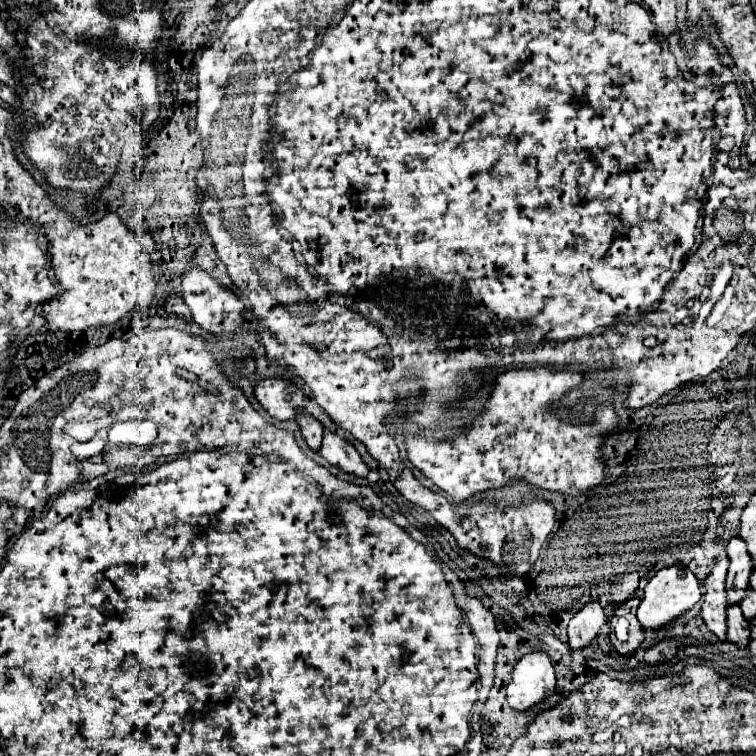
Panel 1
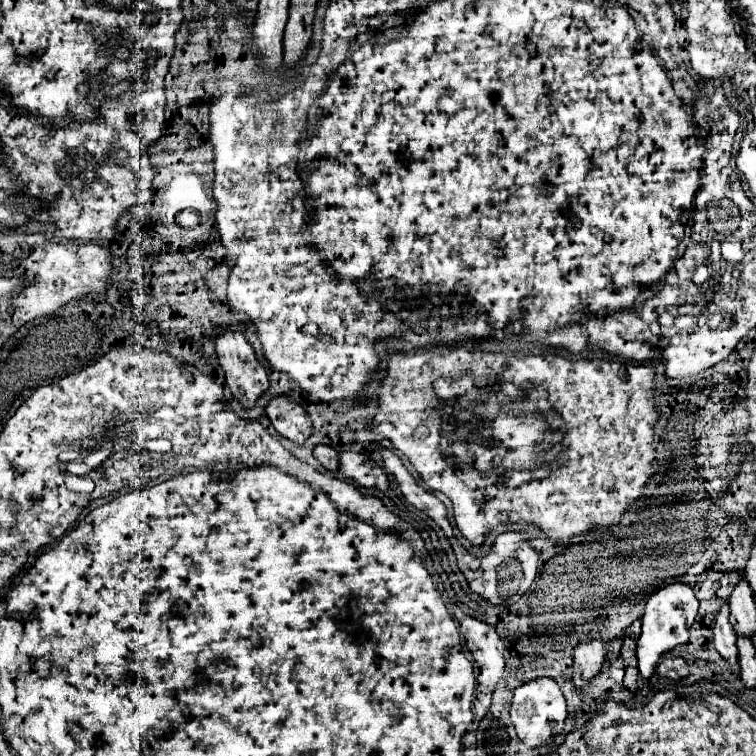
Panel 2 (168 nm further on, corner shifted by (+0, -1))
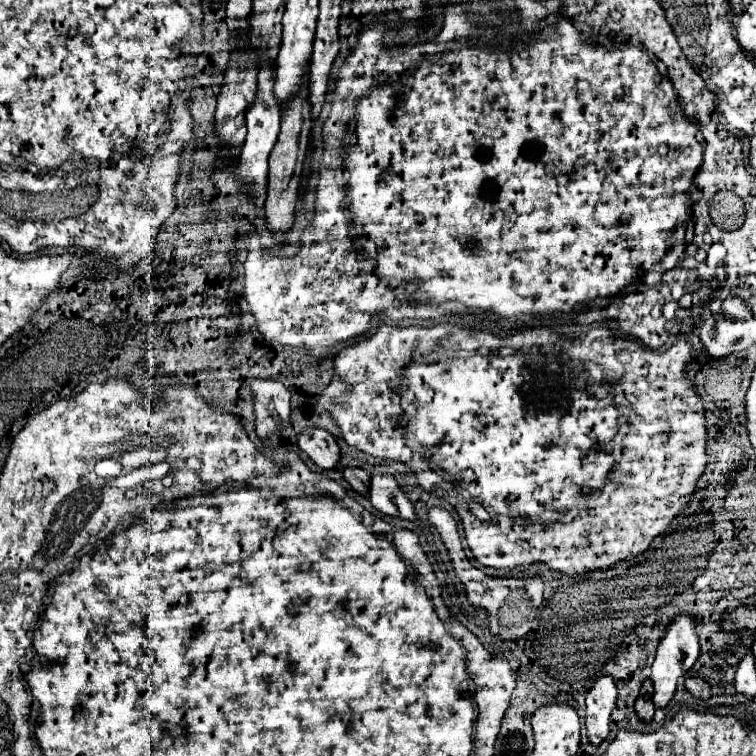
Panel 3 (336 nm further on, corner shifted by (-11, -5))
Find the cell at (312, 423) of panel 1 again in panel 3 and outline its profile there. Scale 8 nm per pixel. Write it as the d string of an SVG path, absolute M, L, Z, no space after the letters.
M345 467L343 469L343 479L361 495L365 495L369 491L369 473L361 467Z

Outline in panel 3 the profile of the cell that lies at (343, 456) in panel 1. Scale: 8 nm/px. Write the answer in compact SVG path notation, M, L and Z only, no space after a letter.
M373 475L369 481L369 499L385 515L415 521L415 511L393 475Z

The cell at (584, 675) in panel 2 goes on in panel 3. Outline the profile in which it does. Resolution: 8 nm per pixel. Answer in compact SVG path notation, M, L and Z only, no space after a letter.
M599 677L593 687L587 691L585 699L585 727L587 737L593 745L599 745L609 735L609 717L617 701L615 679Z

